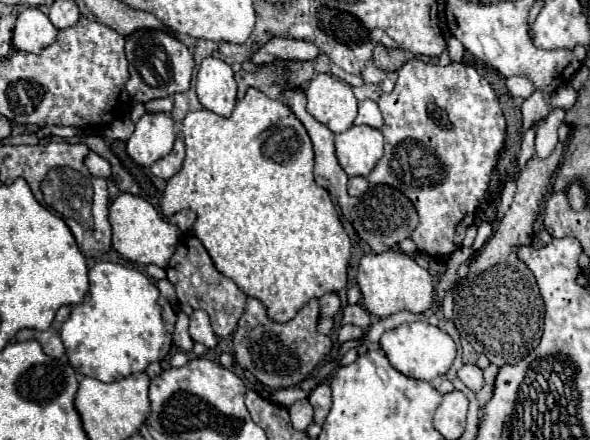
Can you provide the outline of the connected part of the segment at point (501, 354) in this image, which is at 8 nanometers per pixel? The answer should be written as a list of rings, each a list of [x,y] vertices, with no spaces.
[[[558,143],[548,159],[532,157],[516,181],[514,201],[498,223],[498,229],[484,245],[482,253],[470,263],[466,279],[456,283],[454,289],[454,323],[462,337],[478,351],[484,353],[494,365],[520,363],[538,343],[544,321],[544,301],[540,297],[532,271],[518,259],[516,247],[532,241],[532,227],[540,215],[540,205],[546,197],[548,183],[556,171],[564,143]]]

